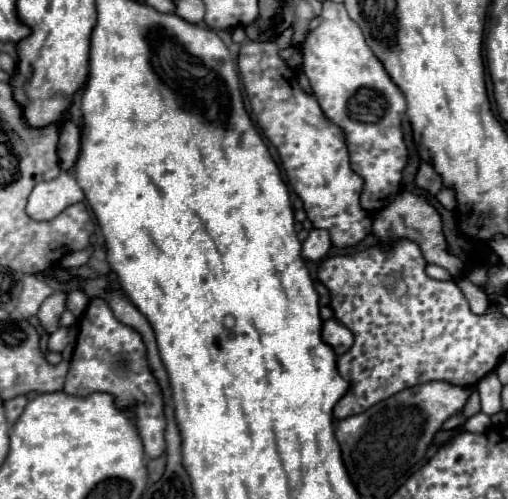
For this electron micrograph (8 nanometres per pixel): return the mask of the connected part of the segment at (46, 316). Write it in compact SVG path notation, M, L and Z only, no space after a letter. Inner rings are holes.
M55 293L51 297L47 297L37 313L41 327L47 333L55 333L59 329L59 317L65 311L65 293Z

